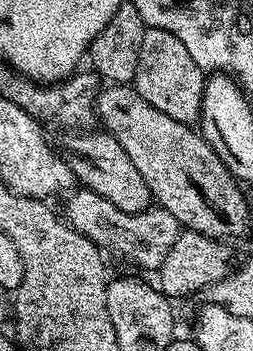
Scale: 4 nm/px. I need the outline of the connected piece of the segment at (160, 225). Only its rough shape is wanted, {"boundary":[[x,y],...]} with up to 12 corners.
{"boundary":[[83,189],[65,221],[150,272],[180,233],[172,212],[120,212]]}

